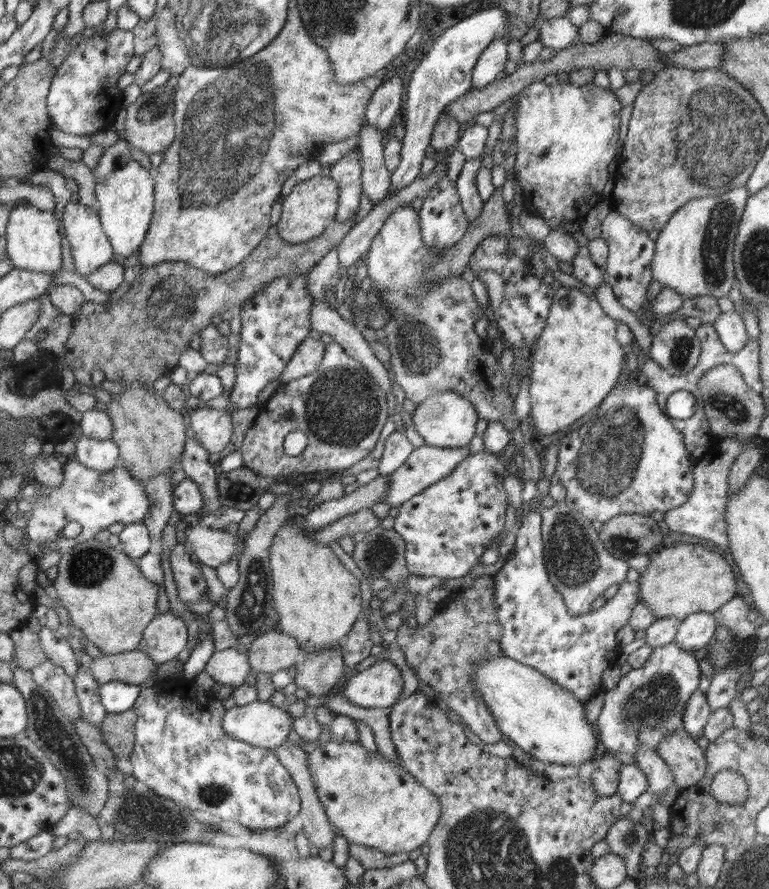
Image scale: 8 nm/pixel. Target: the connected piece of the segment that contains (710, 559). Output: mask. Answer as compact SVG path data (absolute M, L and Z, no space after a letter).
M676 544L663 548L651 558L648 568L640 574L640 601L654 613L656 619L672 617L679 622L692 613L715 614L738 592L734 572L728 562L698 544Z

